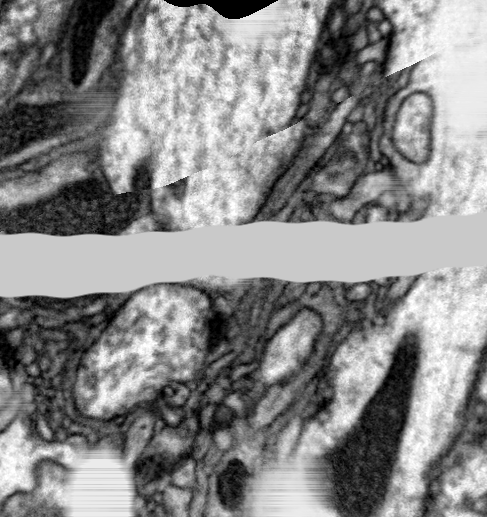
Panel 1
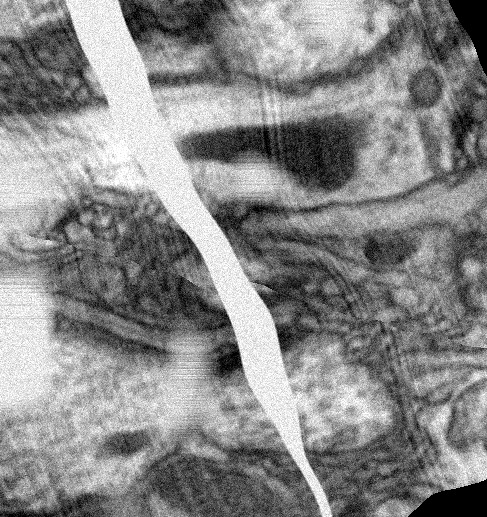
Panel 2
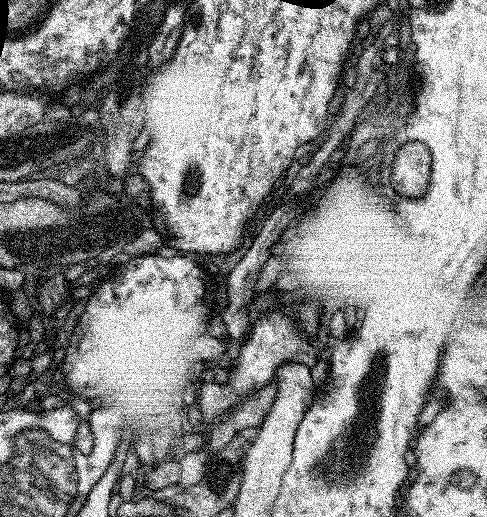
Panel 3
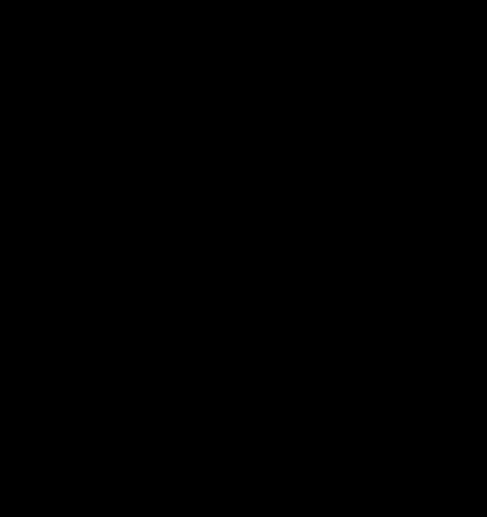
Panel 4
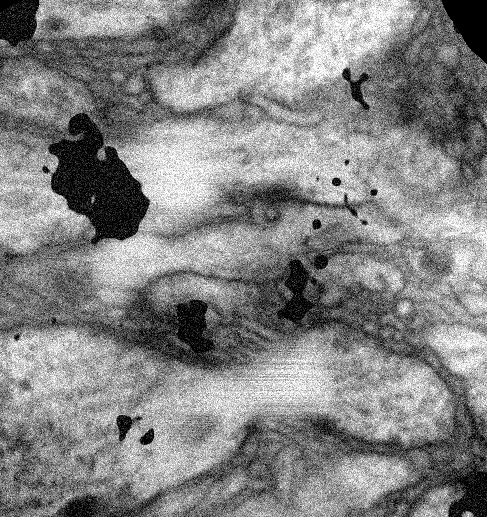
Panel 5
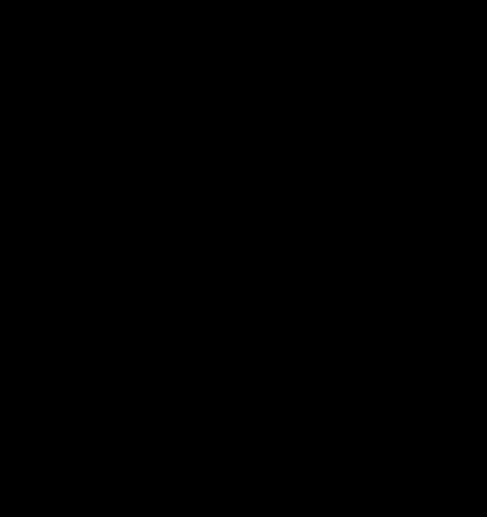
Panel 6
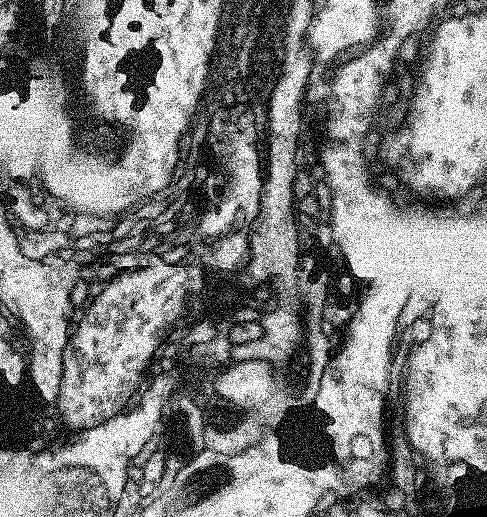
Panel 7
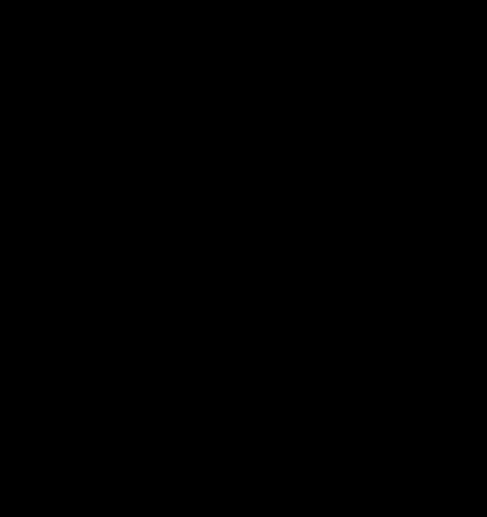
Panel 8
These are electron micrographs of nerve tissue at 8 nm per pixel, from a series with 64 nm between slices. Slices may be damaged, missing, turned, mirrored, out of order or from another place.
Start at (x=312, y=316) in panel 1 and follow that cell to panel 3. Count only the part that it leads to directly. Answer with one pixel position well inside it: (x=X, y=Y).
(x=279, y=338)

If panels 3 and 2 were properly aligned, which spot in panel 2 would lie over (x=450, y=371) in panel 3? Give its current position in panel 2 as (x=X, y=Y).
(x=186, y=70)

